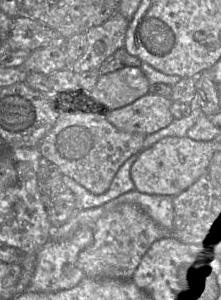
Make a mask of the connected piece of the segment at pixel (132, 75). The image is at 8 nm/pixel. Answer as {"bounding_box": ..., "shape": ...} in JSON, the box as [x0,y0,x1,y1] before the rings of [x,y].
{"bounding_box":[85,66,149,111],"shape":[[[125,66],[101,75],[95,87],[85,95],[109,111],[127,106],[146,95],[149,85],[140,67]]]}

